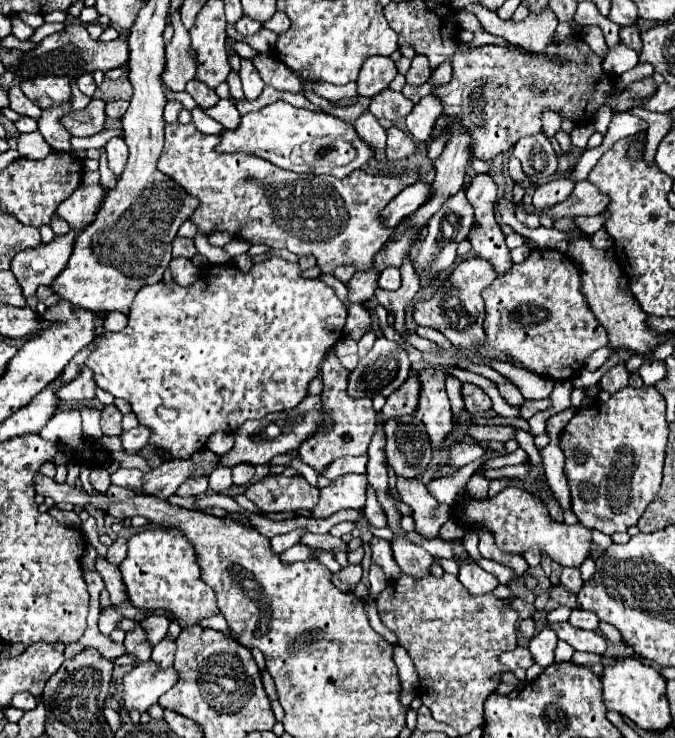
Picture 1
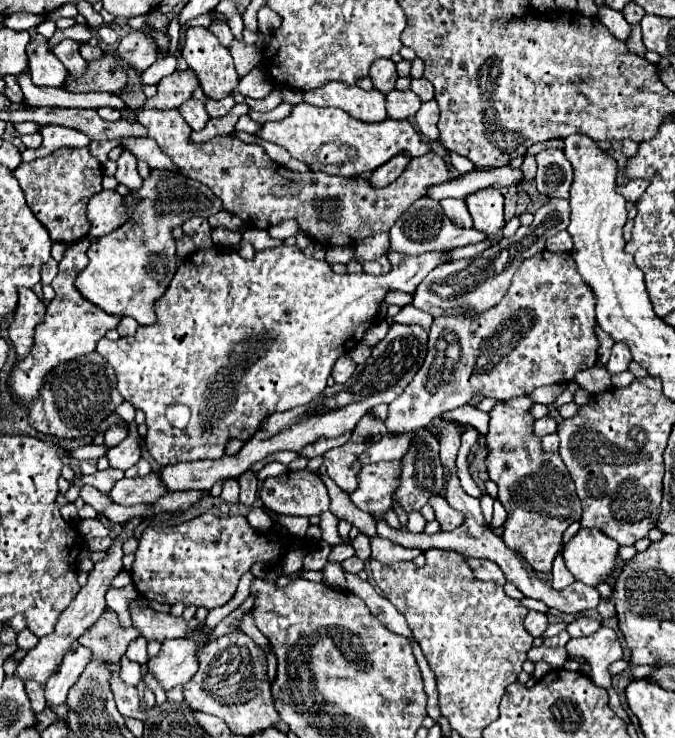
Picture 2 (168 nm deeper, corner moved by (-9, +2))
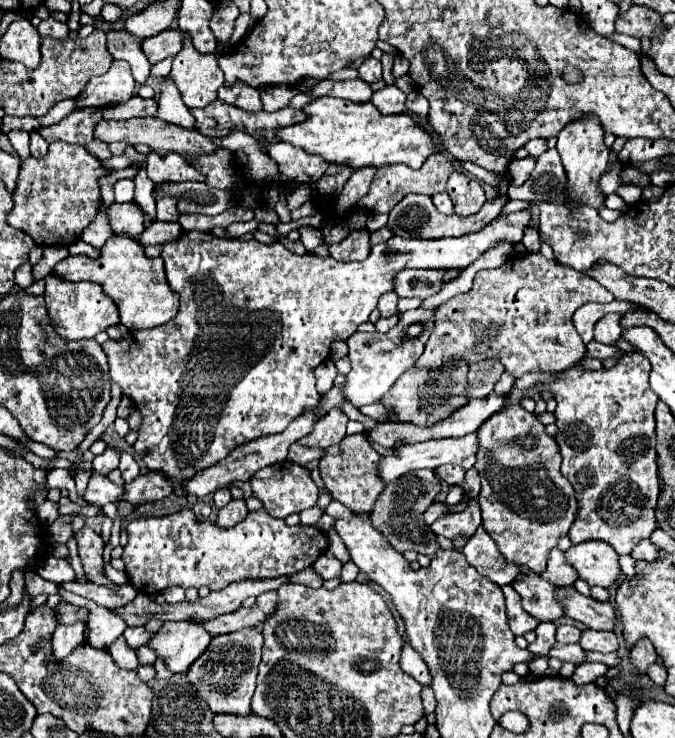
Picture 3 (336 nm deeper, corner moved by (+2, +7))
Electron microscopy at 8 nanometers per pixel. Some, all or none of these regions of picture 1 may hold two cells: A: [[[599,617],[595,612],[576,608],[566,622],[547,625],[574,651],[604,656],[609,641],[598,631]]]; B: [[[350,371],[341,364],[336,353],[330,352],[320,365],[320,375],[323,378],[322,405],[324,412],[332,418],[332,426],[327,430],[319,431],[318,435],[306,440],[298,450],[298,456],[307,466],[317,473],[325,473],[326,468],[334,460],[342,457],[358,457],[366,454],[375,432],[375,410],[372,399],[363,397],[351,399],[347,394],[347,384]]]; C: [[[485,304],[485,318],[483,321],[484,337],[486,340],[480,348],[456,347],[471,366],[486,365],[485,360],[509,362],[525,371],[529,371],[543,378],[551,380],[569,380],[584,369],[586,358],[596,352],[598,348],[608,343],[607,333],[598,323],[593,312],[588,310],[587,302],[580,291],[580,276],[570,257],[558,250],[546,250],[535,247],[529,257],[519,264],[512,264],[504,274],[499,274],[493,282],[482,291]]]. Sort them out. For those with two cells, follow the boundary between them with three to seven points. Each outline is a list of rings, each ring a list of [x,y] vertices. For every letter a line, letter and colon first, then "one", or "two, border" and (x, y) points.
A: two, border (566, 621), (572, 626), (581, 629), (597, 631)
B: one
C: one

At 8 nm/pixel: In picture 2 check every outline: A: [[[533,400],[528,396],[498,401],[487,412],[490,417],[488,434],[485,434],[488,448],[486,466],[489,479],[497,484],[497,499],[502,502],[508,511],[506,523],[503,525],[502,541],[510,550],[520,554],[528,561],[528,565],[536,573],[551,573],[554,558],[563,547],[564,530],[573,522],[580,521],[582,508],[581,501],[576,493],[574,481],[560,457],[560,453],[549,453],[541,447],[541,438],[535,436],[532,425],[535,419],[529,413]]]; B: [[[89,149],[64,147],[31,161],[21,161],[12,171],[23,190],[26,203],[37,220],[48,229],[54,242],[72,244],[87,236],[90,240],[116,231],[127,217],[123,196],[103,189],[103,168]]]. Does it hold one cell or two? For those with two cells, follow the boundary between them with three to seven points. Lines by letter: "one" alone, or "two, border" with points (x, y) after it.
A: one
B: two, border (102, 189), (86, 203), (85, 214), (89, 222), (87, 235)

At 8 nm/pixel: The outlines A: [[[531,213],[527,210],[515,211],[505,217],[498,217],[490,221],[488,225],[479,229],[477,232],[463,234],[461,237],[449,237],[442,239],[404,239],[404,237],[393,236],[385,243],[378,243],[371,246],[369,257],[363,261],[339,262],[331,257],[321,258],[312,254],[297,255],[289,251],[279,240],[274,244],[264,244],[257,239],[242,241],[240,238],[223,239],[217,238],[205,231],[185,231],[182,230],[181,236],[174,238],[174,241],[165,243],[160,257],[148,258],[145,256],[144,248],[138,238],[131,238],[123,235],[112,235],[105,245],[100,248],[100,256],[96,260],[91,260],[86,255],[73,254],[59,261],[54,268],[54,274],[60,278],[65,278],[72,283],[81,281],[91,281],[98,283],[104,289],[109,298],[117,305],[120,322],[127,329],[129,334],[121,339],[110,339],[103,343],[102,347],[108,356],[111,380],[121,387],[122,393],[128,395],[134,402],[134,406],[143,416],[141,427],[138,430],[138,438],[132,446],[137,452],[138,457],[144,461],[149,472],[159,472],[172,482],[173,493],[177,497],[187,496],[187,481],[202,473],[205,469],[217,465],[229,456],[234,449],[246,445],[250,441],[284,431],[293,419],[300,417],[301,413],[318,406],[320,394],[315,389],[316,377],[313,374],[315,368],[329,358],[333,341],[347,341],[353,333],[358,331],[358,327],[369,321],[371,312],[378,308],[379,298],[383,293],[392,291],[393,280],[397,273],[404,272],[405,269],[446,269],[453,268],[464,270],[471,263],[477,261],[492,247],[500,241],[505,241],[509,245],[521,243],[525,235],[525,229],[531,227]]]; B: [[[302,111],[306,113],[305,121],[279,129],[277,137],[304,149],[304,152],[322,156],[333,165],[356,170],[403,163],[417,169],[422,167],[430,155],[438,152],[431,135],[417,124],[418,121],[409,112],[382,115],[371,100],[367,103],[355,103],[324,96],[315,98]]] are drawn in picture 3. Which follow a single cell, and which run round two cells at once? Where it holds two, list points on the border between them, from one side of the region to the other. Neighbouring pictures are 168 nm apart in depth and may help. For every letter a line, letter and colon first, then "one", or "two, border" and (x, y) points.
A: two, border (160, 257), (166, 281), (179, 297), (176, 314), (164, 324), (152, 328), (130, 330)
B: one

